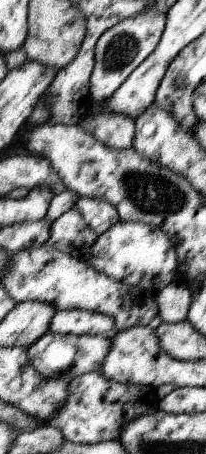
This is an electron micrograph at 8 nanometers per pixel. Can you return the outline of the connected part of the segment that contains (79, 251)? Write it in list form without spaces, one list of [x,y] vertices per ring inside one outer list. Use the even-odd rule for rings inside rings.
[[[73,208],[55,217],[48,244],[72,257],[88,262],[91,245],[97,237],[98,234],[85,224],[80,210]]]

